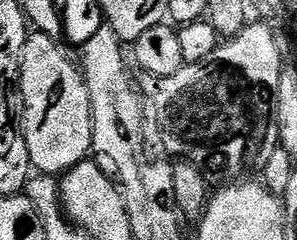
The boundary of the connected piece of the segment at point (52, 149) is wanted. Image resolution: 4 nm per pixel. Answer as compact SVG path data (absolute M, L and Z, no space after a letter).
M34 31L26 39L21 55L21 102L23 127L29 151L29 163L41 174L64 174L90 155L93 147L93 111L84 75L78 65L65 57L63 49L52 36Z

